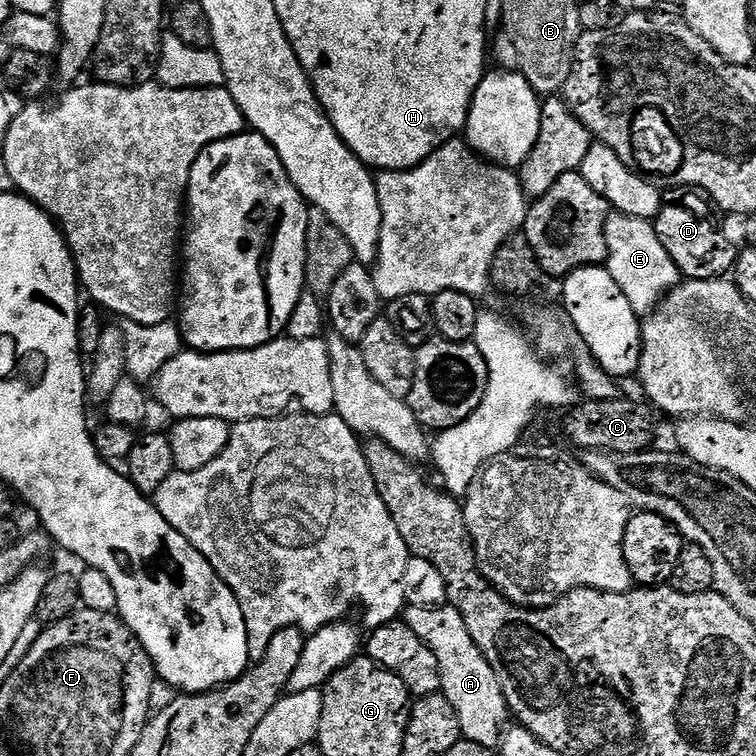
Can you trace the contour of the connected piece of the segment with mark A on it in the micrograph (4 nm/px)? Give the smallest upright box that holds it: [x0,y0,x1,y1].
[402,604,510,749]

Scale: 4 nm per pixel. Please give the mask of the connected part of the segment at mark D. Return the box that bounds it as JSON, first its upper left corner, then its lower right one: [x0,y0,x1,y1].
[655,188,737,280]

